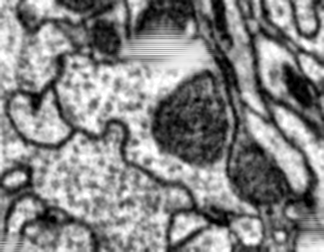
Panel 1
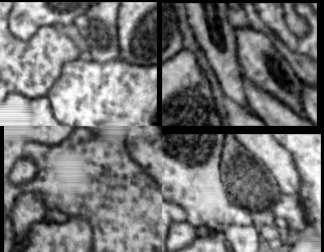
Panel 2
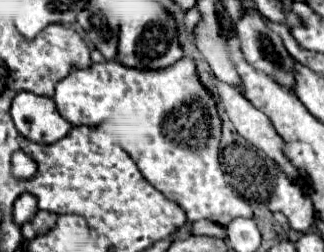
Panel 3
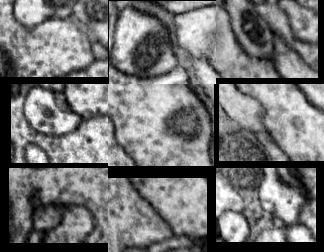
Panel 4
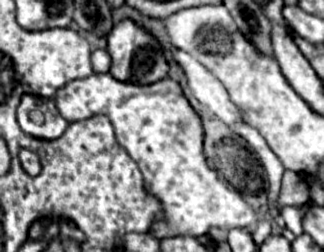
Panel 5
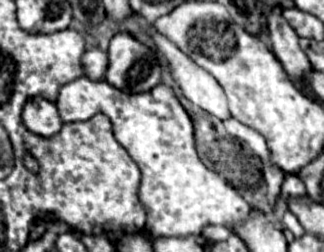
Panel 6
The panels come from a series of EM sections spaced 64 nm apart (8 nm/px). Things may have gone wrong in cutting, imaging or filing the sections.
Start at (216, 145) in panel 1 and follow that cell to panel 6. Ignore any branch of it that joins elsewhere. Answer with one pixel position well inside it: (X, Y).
(182, 197)

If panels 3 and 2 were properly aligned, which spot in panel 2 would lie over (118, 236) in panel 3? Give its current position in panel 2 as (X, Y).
(121, 236)

